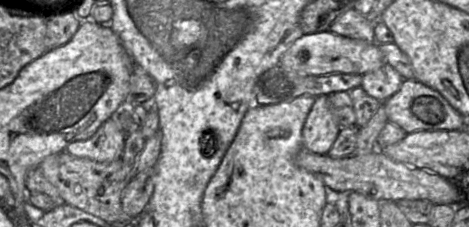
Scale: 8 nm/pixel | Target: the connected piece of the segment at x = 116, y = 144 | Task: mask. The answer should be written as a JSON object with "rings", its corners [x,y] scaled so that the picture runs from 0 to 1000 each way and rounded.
{"rings":[[[232,520],[198,599],[154,626],[139,665],[156,687],[205,714],[239,714],[260,692],[269,599],[258,546]]]}

